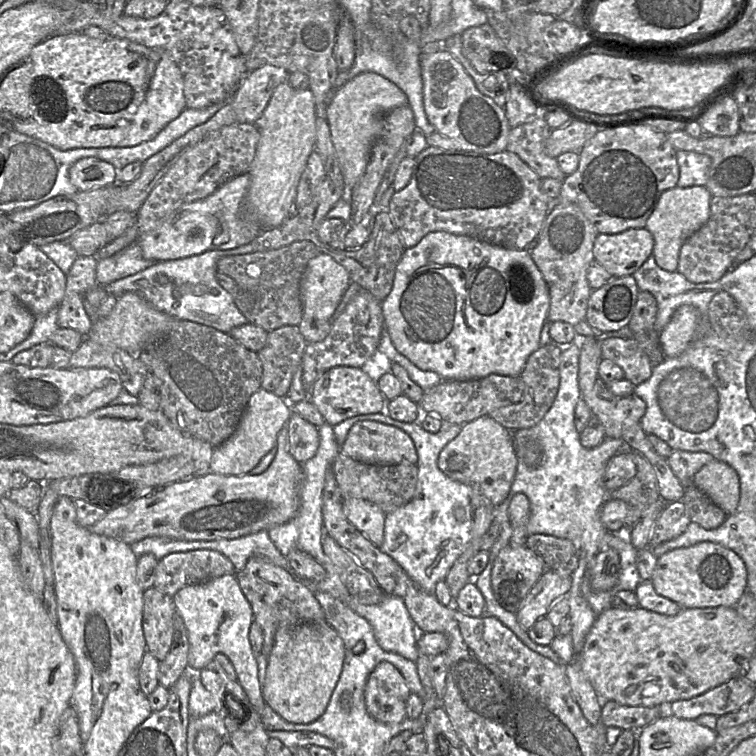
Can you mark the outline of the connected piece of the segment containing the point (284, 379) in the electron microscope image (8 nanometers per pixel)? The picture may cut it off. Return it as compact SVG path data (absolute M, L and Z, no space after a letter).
M297 326L269 331L265 346L257 352L263 368L261 387L286 398L306 345Z

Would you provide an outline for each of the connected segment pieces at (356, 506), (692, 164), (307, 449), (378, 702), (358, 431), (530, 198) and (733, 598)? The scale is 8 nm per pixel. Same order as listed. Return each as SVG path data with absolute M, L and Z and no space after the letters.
M360 498L343 499L342 506L348 521L379 547L384 540L386 518L380 507Z
M679 150L676 158L679 166L679 188L705 186L711 165L711 159L707 155Z
M293 411L288 421L288 440L291 455L302 464L311 459L319 448L318 427Z
M387 661L373 669L364 689L369 714L386 724L400 723L406 718L406 702L410 694L401 672Z
M372 420L356 422L340 447L343 453L367 464L417 464L412 438L402 429Z
M428 146L415 156L414 167L409 183L405 188L394 193L387 210L406 249L415 246L429 233L444 231L455 235L468 236L506 249L524 250L532 240L538 238L554 202L543 193L541 189L541 180L542 179L538 176L538 174L526 165L516 154L506 150L494 154L485 154Z
M699 542L658 557L650 582L657 594L682 608L734 607L747 589L747 572L743 561L732 550L717 543Z

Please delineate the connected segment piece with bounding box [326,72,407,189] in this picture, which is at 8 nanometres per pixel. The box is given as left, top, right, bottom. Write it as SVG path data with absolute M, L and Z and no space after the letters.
M373 72L360 73L335 92L327 107L326 119L346 188L354 188L363 176L372 145L381 132L384 115L405 104L405 93L390 80Z

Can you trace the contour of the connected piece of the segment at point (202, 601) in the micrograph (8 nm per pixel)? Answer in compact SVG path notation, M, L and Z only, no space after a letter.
M225 574L199 584L185 586L172 598L188 632L188 666L202 669L216 654L225 654L232 662L237 680L255 710L264 709L264 706L271 708L264 699L258 678L258 654L254 652L249 640L254 614L235 574Z

